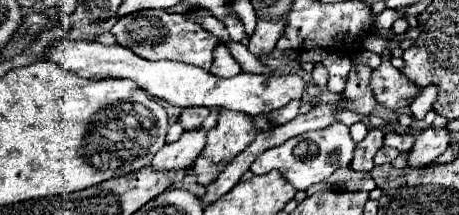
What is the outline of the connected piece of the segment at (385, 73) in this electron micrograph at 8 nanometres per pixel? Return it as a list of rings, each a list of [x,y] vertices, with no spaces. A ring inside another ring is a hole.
[[[386,48],[381,57],[381,66],[375,68],[371,76],[371,88],[377,102],[389,112],[409,108],[411,102],[421,94],[419,86],[415,86],[415,82],[409,84],[407,78],[403,78],[403,72],[393,68],[389,49]]]

